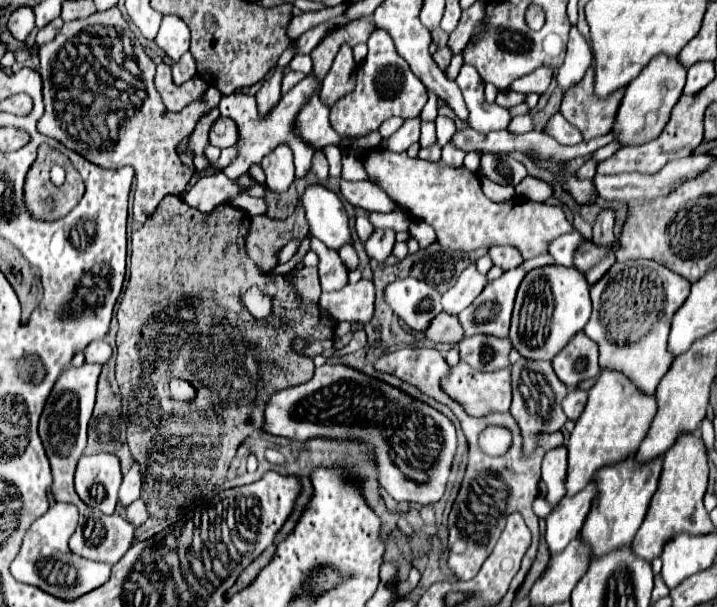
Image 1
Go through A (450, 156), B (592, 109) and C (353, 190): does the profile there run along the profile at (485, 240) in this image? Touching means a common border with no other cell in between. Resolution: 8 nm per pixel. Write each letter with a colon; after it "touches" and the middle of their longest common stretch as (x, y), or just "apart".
A: touches (450, 165)
B: apart
C: touches (383, 191)

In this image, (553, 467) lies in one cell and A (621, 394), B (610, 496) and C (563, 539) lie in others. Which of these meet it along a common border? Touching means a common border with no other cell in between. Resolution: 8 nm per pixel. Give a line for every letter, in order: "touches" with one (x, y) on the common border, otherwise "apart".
A: touches (566, 470)
B: apart
C: touches (558, 501)

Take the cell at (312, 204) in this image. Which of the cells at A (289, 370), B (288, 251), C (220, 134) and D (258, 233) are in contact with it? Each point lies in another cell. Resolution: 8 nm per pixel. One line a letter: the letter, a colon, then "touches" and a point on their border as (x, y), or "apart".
A: apart
B: apart
C: apart
D: touches (305, 217)

